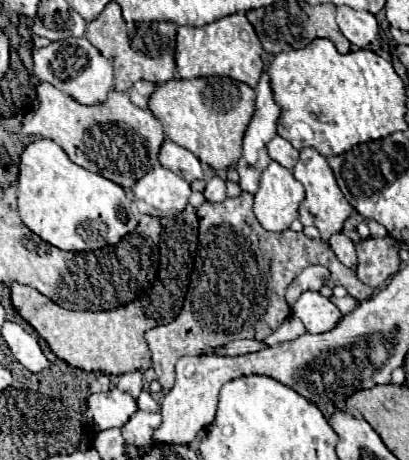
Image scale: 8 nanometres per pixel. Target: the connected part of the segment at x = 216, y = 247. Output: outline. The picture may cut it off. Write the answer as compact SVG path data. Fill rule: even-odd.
M243 191L235 199L227 197L221 203L207 201L197 209L201 259L209 281L203 287L197 285L195 289L189 289L181 313L171 323L153 327L145 333L153 369L157 373L157 381L163 385L163 391L173 387L175 363L179 357L205 355L235 339L263 341L277 331L291 315L285 301L285 289L307 265L323 263L331 271L327 285L343 285L357 301L365 301L373 295L373 289L361 283L349 267L341 265L331 247L321 239L309 239L305 233L295 233L291 229L285 233L269 233L257 223L251 205L253 195ZM221 305L227 305L231 315L217 315L215 309Z

